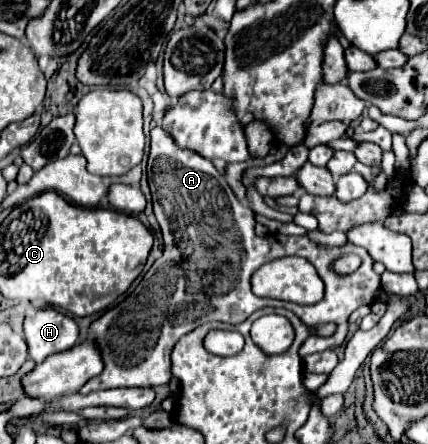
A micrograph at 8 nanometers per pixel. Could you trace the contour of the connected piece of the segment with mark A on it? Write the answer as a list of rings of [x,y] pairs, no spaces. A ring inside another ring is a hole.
[[[153,127],[151,129],[151,153],[149,153],[149,163],[147,163],[147,175],[149,175],[149,187],[153,195],[153,211],[155,217],[161,225],[163,233],[163,255],[153,263],[153,267],[143,275],[139,285],[131,295],[127,295],[125,301],[109,309],[105,315],[101,315],[93,325],[91,325],[91,335],[95,337],[97,345],[101,345],[101,355],[105,359],[105,369],[99,377],[93,377],[87,381],[87,385],[79,391],[83,395],[95,391],[95,389],[115,389],[115,387],[159,387],[159,385],[169,385],[171,381],[171,351],[177,341],[193,331],[195,327],[207,323],[207,321],[223,321],[237,325],[245,321],[251,313],[255,313],[261,307],[273,305],[273,307],[285,307],[293,311],[303,323],[337,323],[339,329],[333,337],[321,339],[321,337],[309,337],[305,341],[305,347],[299,349],[299,357],[305,359],[317,351],[333,349],[339,347],[349,331],[349,315],[361,307],[361,305],[371,305],[375,291],[379,289],[379,277],[371,269],[373,261],[369,253],[361,247],[355,247],[347,243],[345,247],[319,247],[307,237],[285,237],[285,235],[269,235],[269,237],[257,237],[253,227],[255,227],[255,217],[249,207],[241,205],[237,197],[233,195],[231,187],[227,185],[225,177],[213,167],[211,161],[203,159],[197,153],[191,151],[181,151],[173,139],[161,129]],[[345,253],[355,253],[361,257],[361,267],[351,273],[351,275],[339,275],[331,269],[335,263],[335,257],[343,257]],[[289,255],[299,255],[307,259],[319,273],[319,277],[325,283],[325,297],[315,303],[315,305],[293,305],[287,301],[269,301],[261,299],[251,291],[251,273],[259,269],[259,265],[265,265],[273,259],[279,257],[289,257]]]

